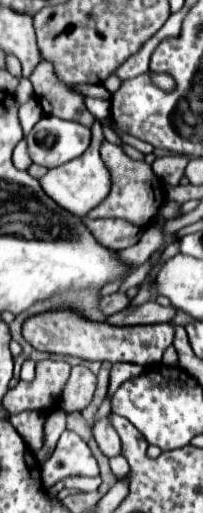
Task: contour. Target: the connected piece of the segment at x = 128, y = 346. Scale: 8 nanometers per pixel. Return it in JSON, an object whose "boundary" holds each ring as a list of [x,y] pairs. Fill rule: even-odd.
{"boundary":[[[63,307],[53,309],[41,315],[33,315],[23,323],[23,339],[35,347],[37,351],[47,351],[55,355],[71,355],[85,361],[129,361],[137,365],[153,365],[161,363],[163,351],[173,343],[173,325],[157,323],[157,325],[133,325],[133,327],[115,327],[109,323],[89,321],[81,313]]]}

